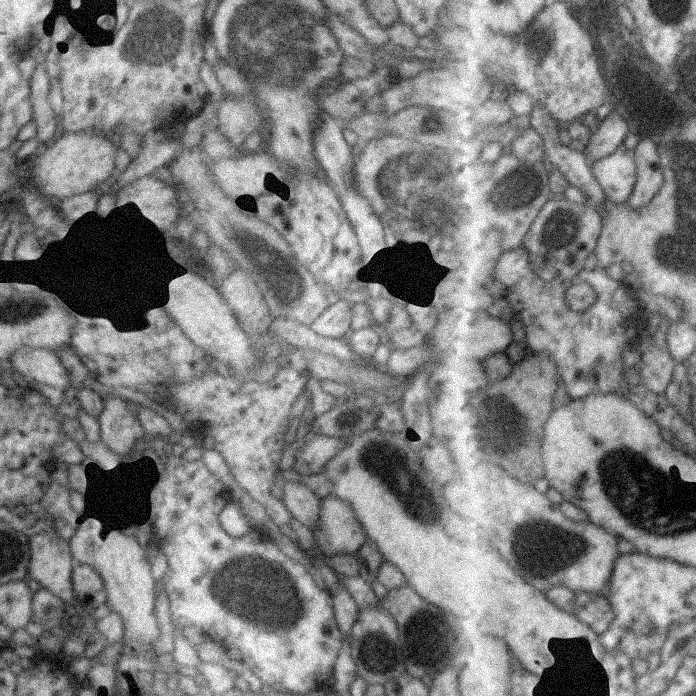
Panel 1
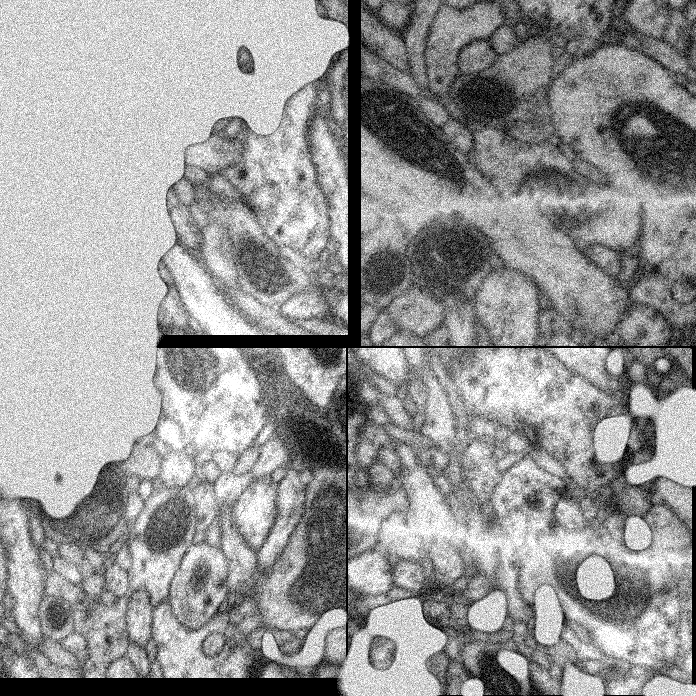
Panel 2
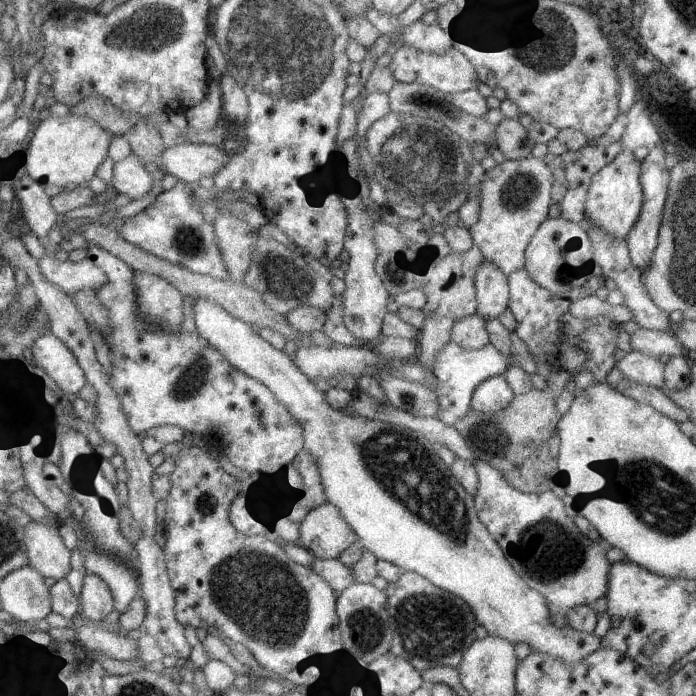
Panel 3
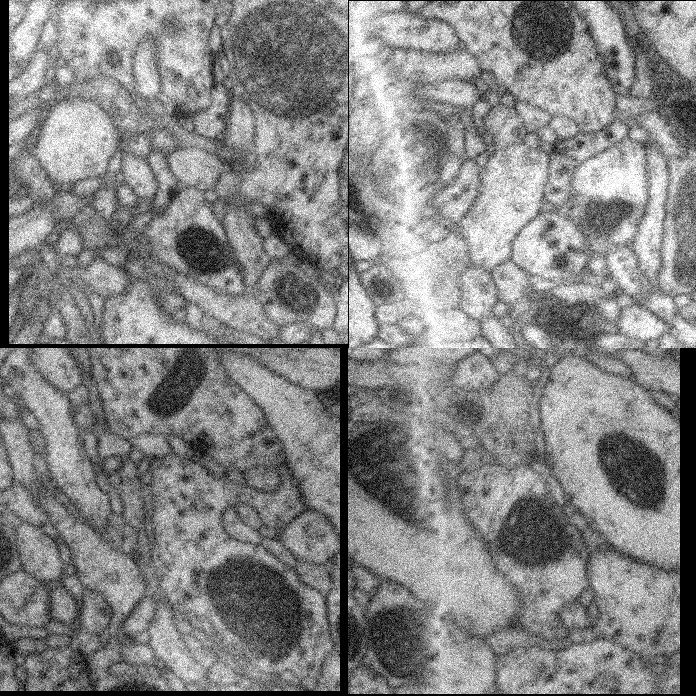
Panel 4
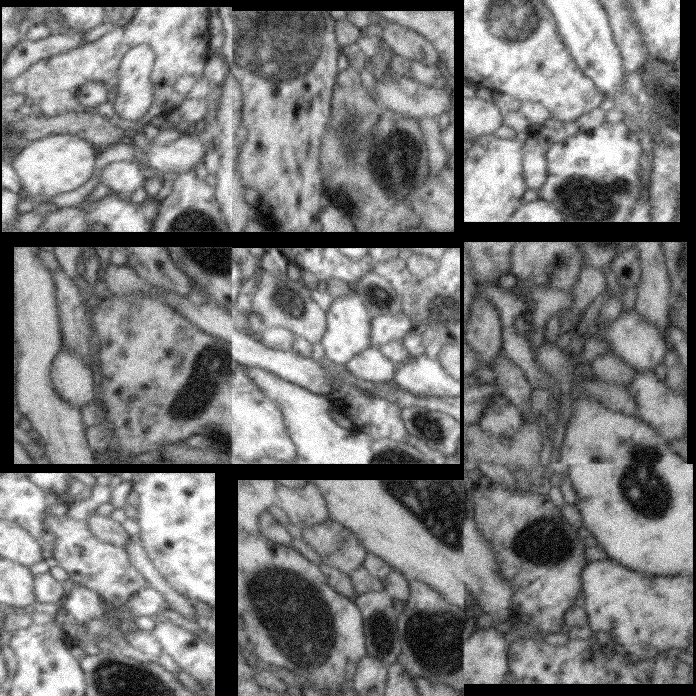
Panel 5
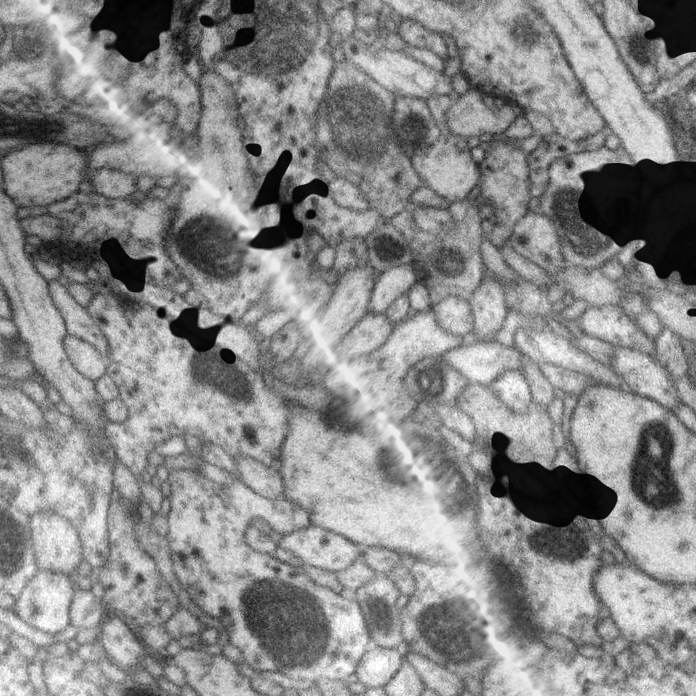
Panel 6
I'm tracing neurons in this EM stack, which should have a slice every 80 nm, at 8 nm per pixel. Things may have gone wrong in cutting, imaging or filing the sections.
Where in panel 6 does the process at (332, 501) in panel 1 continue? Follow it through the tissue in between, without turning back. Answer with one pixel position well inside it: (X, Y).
(316, 546)

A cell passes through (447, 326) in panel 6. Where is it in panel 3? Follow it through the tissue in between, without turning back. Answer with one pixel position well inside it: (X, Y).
(471, 333)

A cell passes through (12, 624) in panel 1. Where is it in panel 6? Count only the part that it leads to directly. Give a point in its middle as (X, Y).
(48, 602)

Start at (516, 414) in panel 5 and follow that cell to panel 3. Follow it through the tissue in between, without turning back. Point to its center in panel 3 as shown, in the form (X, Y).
(494, 396)

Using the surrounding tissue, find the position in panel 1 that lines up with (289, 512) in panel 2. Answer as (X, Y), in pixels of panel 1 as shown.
(651, 177)

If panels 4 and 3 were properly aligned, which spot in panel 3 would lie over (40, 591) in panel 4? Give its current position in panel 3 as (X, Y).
(44, 584)

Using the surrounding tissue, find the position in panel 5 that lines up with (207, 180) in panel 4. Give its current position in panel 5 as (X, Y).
(198, 165)

